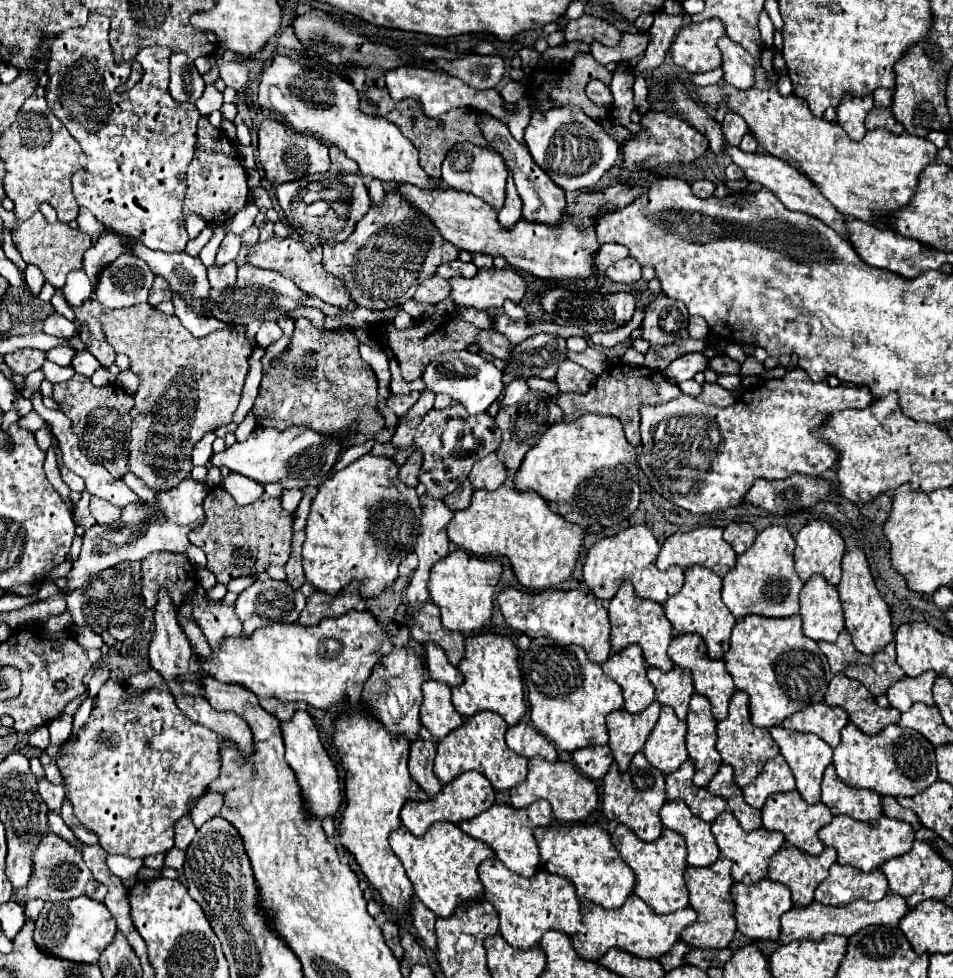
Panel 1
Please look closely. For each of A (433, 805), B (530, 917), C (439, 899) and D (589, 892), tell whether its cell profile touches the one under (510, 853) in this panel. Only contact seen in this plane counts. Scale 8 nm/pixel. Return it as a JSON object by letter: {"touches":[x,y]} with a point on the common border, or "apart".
{"A":{"touches":[477,815]},"B":{"touches":[515,872]},"C":{"touches":[477,839]},"D":{"touches":[536,840]}}

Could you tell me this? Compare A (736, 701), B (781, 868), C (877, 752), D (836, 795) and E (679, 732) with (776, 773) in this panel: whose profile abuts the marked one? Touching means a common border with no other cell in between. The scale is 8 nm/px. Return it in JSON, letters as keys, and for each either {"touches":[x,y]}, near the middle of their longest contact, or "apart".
{"A":{"touches":[760,770]},"B":"apart","C":"apart","D":"apart","E":"apart"}

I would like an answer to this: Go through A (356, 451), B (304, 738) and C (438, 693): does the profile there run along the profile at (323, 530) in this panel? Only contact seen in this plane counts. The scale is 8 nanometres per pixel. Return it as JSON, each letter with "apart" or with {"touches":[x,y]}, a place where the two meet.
{"A":{"touches":[352,462]},"B":"apart","C":"apart"}

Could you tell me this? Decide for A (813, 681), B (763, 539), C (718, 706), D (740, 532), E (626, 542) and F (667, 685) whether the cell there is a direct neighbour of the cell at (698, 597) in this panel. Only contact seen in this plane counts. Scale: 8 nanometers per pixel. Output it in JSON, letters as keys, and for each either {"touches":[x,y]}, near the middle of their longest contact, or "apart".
{"A":{"touches":[728,640]},"B":{"touches":[724,603]},"C":{"touches":[704,643]},"D":"apart","E":{"touches":[678,591]},"F":"apart"}

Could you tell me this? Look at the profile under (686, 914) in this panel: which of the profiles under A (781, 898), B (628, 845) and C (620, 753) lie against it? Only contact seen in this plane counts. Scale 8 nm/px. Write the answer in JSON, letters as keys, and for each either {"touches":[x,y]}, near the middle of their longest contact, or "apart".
{"A":"apart","B":{"touches":[652,908]},"C":"apart"}

